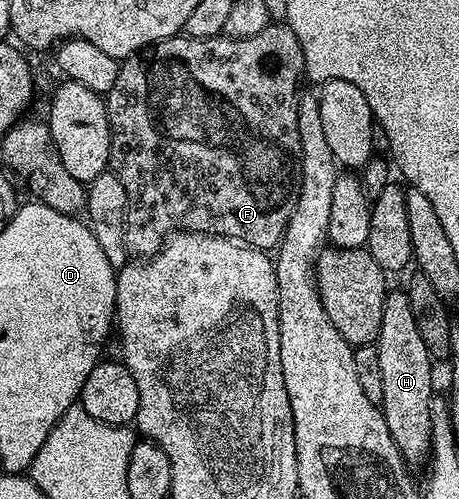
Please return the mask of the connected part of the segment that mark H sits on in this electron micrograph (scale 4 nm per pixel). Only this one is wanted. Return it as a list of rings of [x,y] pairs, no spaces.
[[[387,291],[382,325],[377,338],[380,354],[380,375],[384,382],[382,417],[388,422],[388,430],[407,465],[425,465],[430,455],[432,438],[432,414],[430,402],[435,399],[434,372],[430,369],[432,357],[420,330],[416,330],[416,318],[412,318],[412,306],[408,306],[405,291]]]

